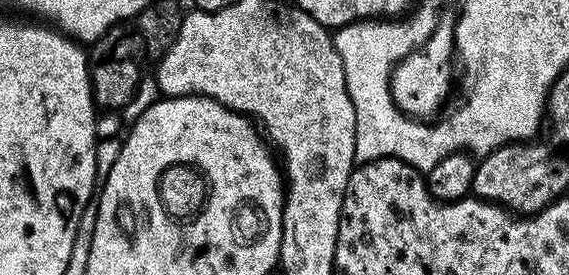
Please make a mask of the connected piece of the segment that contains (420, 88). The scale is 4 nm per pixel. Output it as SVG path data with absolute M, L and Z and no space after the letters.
M441 18L437 22L436 28L430 33L430 37L418 49L411 51L405 59L397 63L392 71L392 95L400 104L401 111L406 115L413 116L421 121L427 120L427 115L432 115L448 99L448 94L452 91L452 67L454 71L454 52L456 49L456 28L451 18Z

